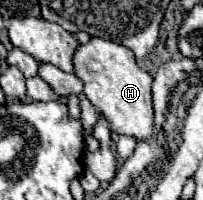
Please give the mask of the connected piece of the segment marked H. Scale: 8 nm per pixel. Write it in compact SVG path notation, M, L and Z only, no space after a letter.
M93 37L87 45L81 45L73 57L75 75L85 83L85 97L97 109L97 113L109 123L111 133L129 135L137 141L149 141L153 135L153 101L151 101L151 83L153 77L143 73L137 65L131 49Z

